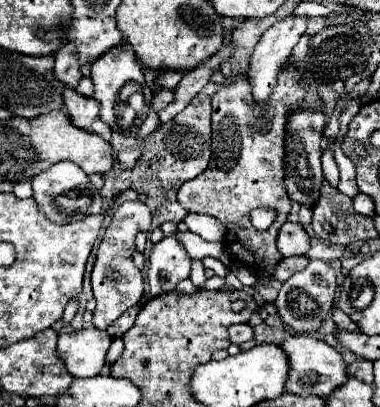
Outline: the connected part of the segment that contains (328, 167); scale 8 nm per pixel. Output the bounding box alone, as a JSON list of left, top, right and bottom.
[323,143,339,185]

